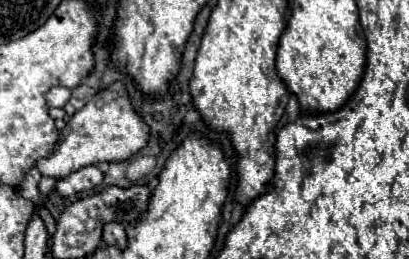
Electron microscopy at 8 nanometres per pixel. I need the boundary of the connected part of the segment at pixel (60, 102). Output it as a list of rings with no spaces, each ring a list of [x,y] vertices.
[[[55,86],[55,88],[51,88],[49,92],[47,92],[47,104],[49,106],[55,106],[55,108],[63,108],[65,106],[65,102],[69,100],[69,96],[71,96],[71,90],[67,90],[67,88],[63,88],[63,86]]]

